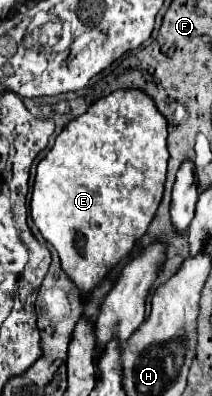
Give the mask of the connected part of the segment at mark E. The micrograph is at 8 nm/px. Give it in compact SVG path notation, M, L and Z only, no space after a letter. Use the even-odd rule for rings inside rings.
M118 89L102 99L98 99L96 103L90 105L90 109L72 119L64 129L62 133L56 137L54 141L54 147L46 153L44 161L38 163L38 169L36 169L36 181L34 181L34 191L32 191L32 221L34 225L40 229L42 237L58 251L60 255L60 261L62 261L62 269L66 271L66 275L74 281L74 285L78 287L78 291L82 295L90 295L98 285L102 285L102 281L108 279L108 273L112 273L122 259L128 257L128 253L132 253L138 245L138 239L146 233L150 221L154 219L154 213L162 201L162 193L164 193L164 183L166 183L166 165L168 165L168 145L166 145L166 137L168 137L168 121L166 117L158 111L158 107L154 105L154 99L144 93L142 89Z

